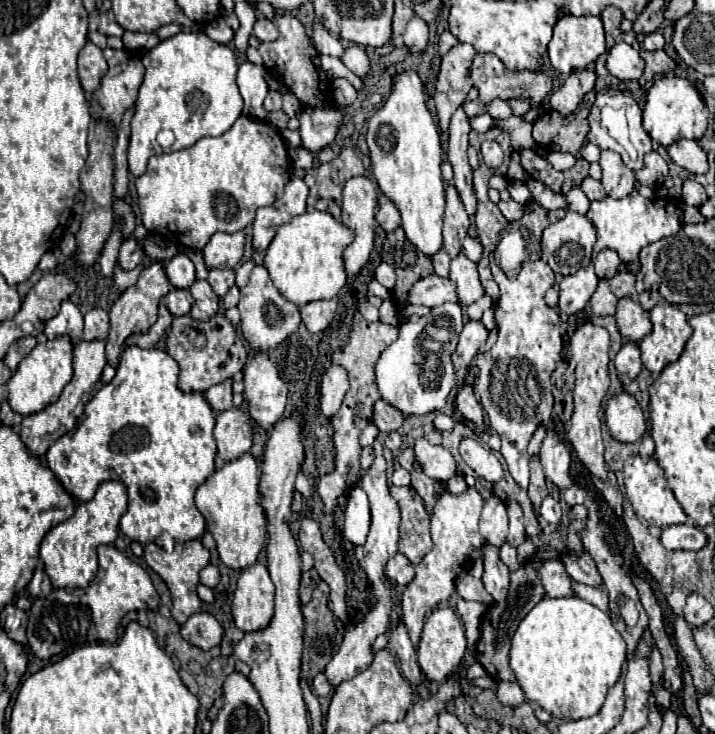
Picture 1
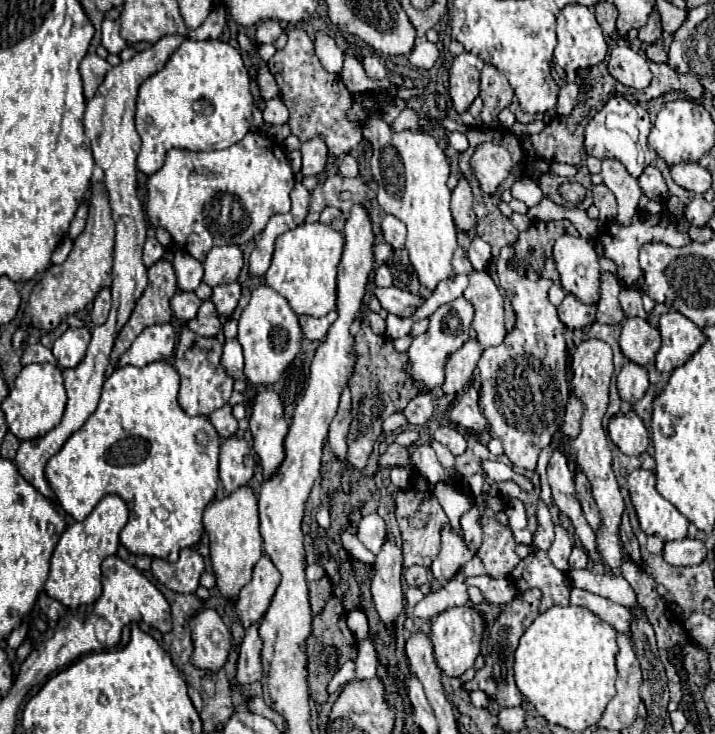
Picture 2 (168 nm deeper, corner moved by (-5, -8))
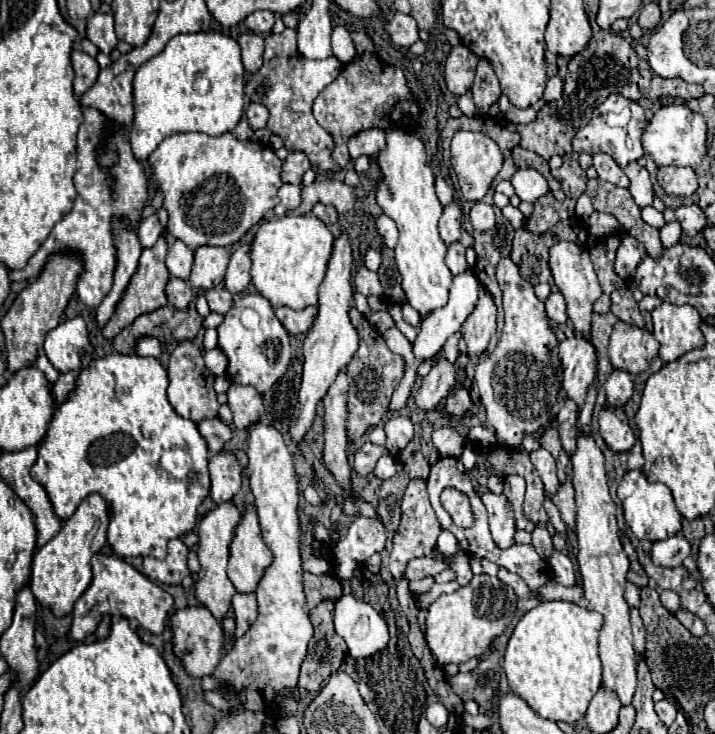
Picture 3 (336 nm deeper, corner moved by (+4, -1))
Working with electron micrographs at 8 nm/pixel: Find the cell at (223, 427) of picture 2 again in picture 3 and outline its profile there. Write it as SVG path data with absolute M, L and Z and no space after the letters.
M210 417L210 419L200 421L198 431L204 435L204 439L208 443L208 449L212 453L218 453L224 447L224 443L232 437L230 427L220 417Z

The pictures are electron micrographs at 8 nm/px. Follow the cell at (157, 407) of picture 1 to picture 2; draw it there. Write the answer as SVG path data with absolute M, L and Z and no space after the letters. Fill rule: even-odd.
M151 362L143 368L121 366L103 382L103 392L97 410L87 422L69 436L63 448L47 462L45 478L55 492L57 504L81 522L95 504L107 496L117 494L125 500L131 518L129 526L121 530L121 544L135 556L161 558L175 562L179 550L195 546L203 536L203 510L215 498L219 486L217 456L221 440L205 416L187 416L177 404L179 374L169 362ZM167 510L163 518L159 512Z

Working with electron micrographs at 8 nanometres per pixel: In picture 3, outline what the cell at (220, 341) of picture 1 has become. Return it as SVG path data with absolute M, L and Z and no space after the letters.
M192 339L180 341L178 347L172 351L170 365L168 365L168 379L170 379L168 401L178 415L200 423L202 419L214 417L218 413L220 403L218 403L216 391L214 391L214 375L206 369L204 359L202 359L202 351Z

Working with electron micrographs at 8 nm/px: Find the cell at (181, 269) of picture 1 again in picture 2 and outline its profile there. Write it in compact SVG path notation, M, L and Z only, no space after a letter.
M183 250L177 252L173 256L173 268L175 268L175 274L177 274L179 290L191 292L203 280L203 264L199 260L195 260L189 252L183 252Z

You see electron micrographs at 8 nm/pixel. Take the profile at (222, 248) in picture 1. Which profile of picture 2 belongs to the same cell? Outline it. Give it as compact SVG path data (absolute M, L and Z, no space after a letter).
M215 246L205 258L203 282L211 288L221 284L231 284L239 278L243 268L243 254L239 246Z

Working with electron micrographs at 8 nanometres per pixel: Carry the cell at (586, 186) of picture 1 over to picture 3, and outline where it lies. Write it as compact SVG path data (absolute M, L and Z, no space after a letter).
M596 177L596 179L588 179L586 195L592 199L592 205L596 211L612 213L620 221L624 231L632 233L632 237L636 237L652 257L660 257L662 243L658 237L658 229L642 221L640 209L630 197L628 189L620 189Z

